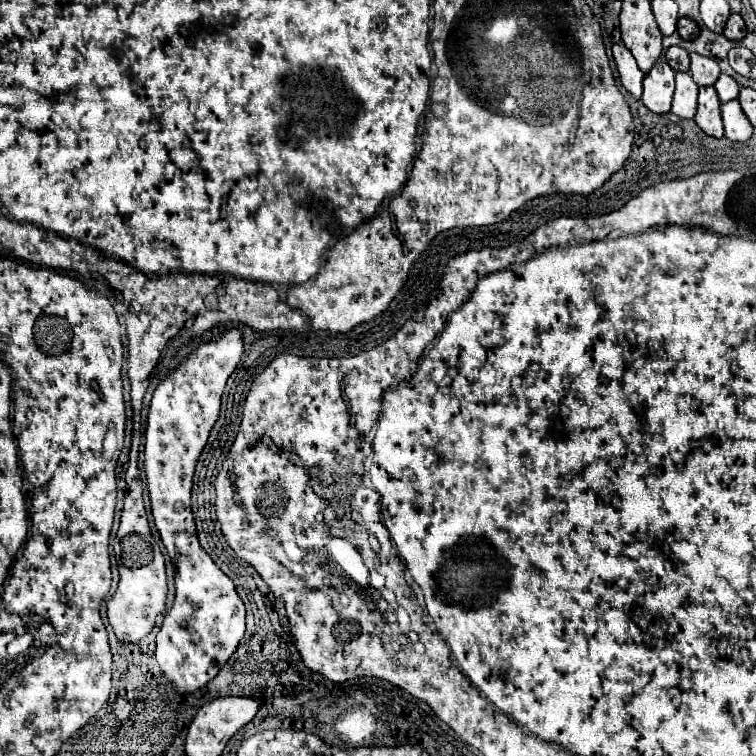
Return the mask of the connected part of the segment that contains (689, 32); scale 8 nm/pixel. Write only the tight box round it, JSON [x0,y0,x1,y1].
[678,17,700,41]

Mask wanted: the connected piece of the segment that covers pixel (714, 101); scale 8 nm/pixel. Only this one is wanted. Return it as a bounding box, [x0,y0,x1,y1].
[694,87,724,137]

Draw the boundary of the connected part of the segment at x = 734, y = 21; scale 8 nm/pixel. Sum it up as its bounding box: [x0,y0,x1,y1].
[724,13,746,43]

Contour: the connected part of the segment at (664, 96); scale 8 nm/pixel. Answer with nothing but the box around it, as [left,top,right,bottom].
[642,59,674,113]

